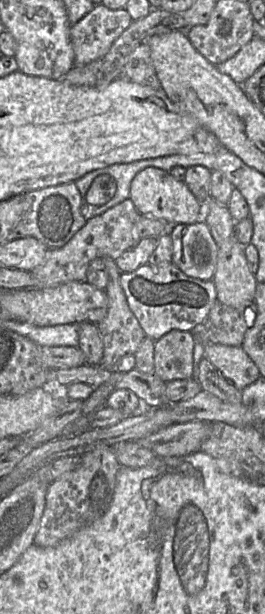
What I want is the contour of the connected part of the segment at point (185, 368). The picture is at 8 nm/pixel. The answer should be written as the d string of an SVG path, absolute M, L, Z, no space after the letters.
M171 330L155 341L153 373L164 382L191 378L195 334Z

